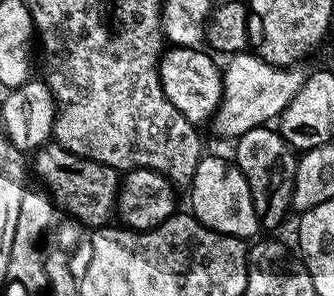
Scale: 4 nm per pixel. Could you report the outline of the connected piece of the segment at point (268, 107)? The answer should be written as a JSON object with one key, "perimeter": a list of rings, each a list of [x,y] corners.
{"perimeter":[[[251,50],[234,53],[228,60],[231,61],[223,68],[223,101],[209,121],[219,136],[237,138],[245,134],[245,130],[262,128],[278,121],[285,106],[293,102],[293,94],[301,90],[305,79],[302,67],[278,68]]]}

